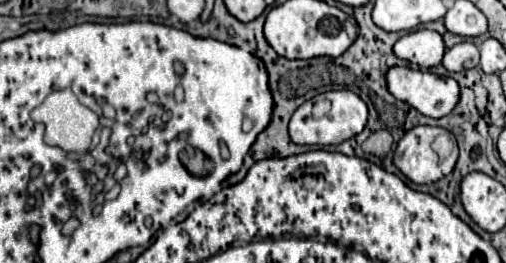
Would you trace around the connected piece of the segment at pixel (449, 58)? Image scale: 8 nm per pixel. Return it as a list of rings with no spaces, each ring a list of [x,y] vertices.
[[[463,41],[463,43],[457,43],[455,47],[445,51],[443,67],[451,73],[471,69],[471,67],[477,67],[477,65],[479,65],[479,47],[475,43]]]

